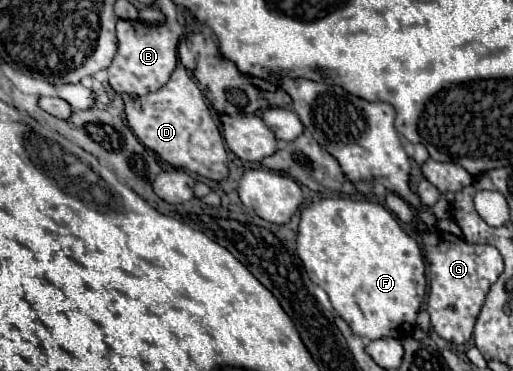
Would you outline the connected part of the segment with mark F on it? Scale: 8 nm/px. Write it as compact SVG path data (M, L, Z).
M350 197L323 198L309 204L301 210L297 256L309 278L329 294L333 308L351 326L353 334L369 340L385 336L405 338L405 334L413 334L415 318L427 290L425 260L417 242L401 230L395 216L381 204Z

